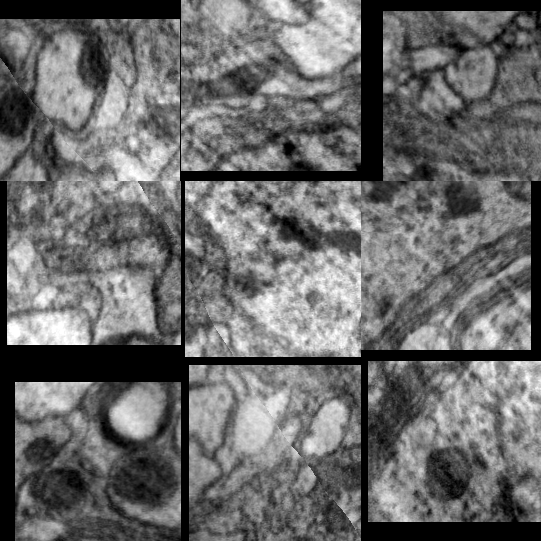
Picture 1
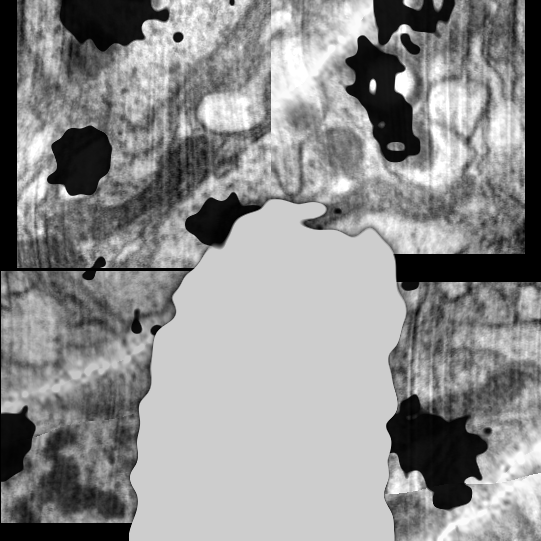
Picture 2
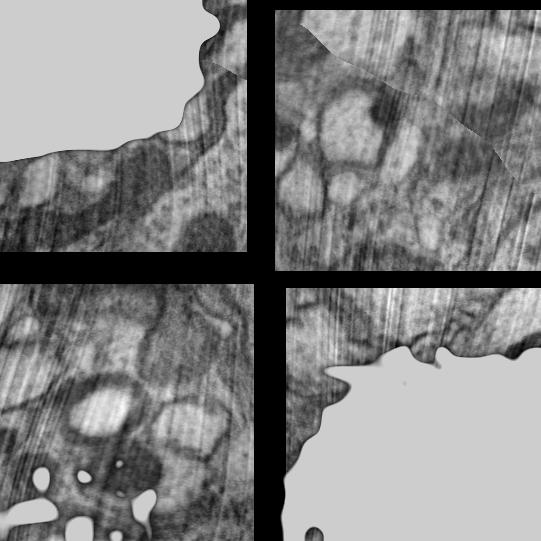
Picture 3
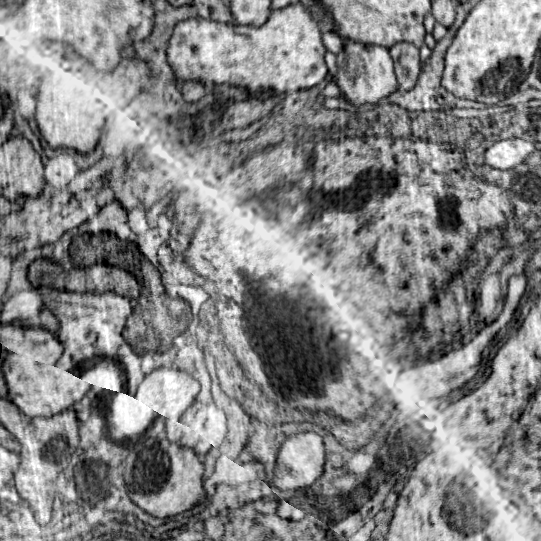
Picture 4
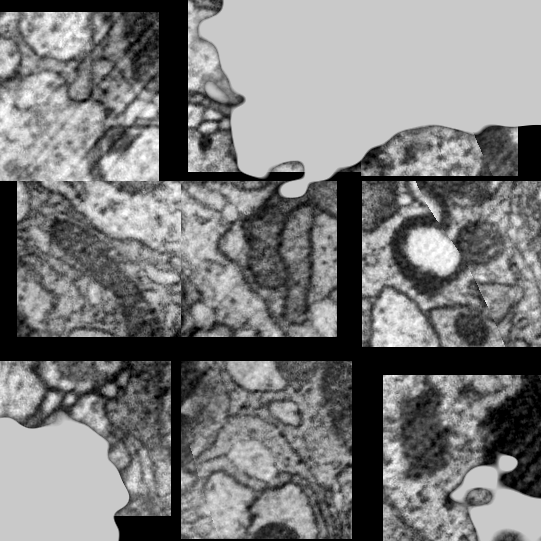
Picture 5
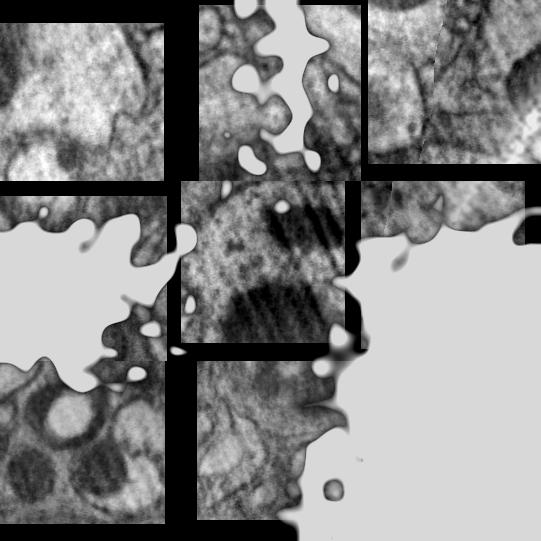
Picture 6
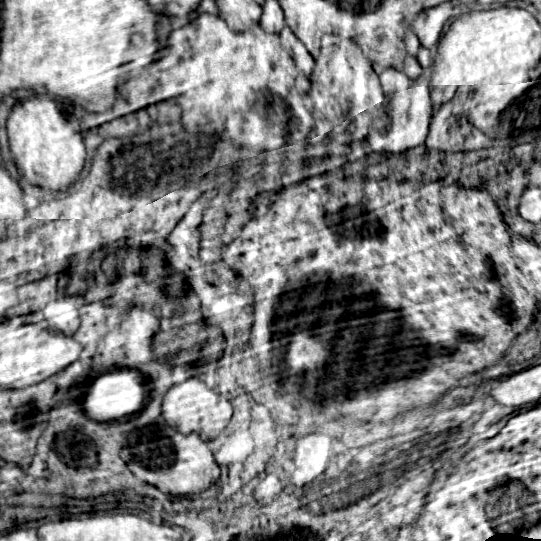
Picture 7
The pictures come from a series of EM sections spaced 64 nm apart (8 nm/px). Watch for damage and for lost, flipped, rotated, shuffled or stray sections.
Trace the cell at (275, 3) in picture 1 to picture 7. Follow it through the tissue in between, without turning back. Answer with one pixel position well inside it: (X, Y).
(237, 7)

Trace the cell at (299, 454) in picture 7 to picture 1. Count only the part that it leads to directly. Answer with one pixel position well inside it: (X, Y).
(331, 423)

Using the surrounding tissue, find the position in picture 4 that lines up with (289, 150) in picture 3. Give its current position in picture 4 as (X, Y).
(6, 120)

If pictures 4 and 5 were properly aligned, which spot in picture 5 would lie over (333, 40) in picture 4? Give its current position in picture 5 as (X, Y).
(53, 392)

